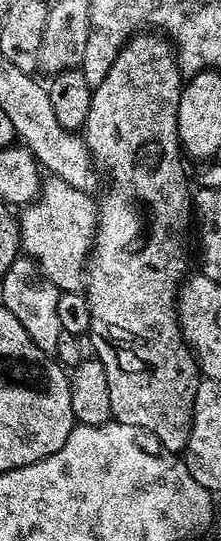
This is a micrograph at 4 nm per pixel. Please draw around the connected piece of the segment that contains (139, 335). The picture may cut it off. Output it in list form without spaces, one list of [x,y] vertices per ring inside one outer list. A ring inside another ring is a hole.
[[[136,34],[124,45],[123,50],[114,58],[114,66],[110,66],[110,74],[102,78],[102,86],[92,89],[92,101],[90,102],[90,114],[86,118],[82,129],[84,141],[88,144],[88,149],[92,152],[92,158],[101,169],[108,171],[108,176],[112,181],[108,184],[108,193],[98,200],[98,219],[96,221],[96,238],[89,252],[86,261],[86,295],[90,314],[92,315],[91,335],[95,337],[94,342],[116,342],[124,354],[120,354],[120,362],[128,364],[128,360],[140,360],[150,364],[152,372],[152,382],[156,388],[154,392],[176,392],[178,394],[178,404],[184,402],[186,406],[190,404],[190,411],[194,410],[194,398],[196,397],[196,387],[200,385],[202,373],[196,364],[196,358],[192,354],[192,349],[184,340],[184,335],[180,332],[180,322],[178,319],[178,293],[189,275],[188,269],[188,227],[194,224],[194,196],[188,193],[188,180],[184,177],[184,164],[180,161],[182,149],[180,146],[180,135],[178,134],[178,102],[180,101],[180,90],[182,87],[182,73],[180,64],[176,61],[176,50],[172,46],[171,40],[160,34]]]

